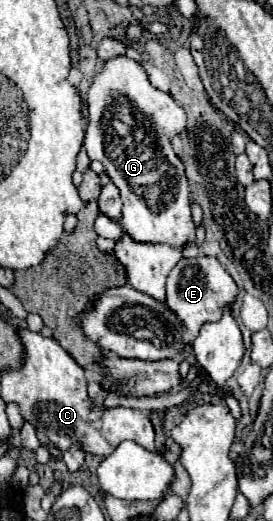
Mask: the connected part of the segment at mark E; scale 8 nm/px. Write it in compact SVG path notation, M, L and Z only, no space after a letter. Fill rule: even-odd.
M182 257L176 267L170 271L166 281L166 305L176 311L182 319L184 327L196 337L200 325L206 321L220 319L224 307L230 307L238 295L238 287L234 279L226 273L226 269L214 257Z

